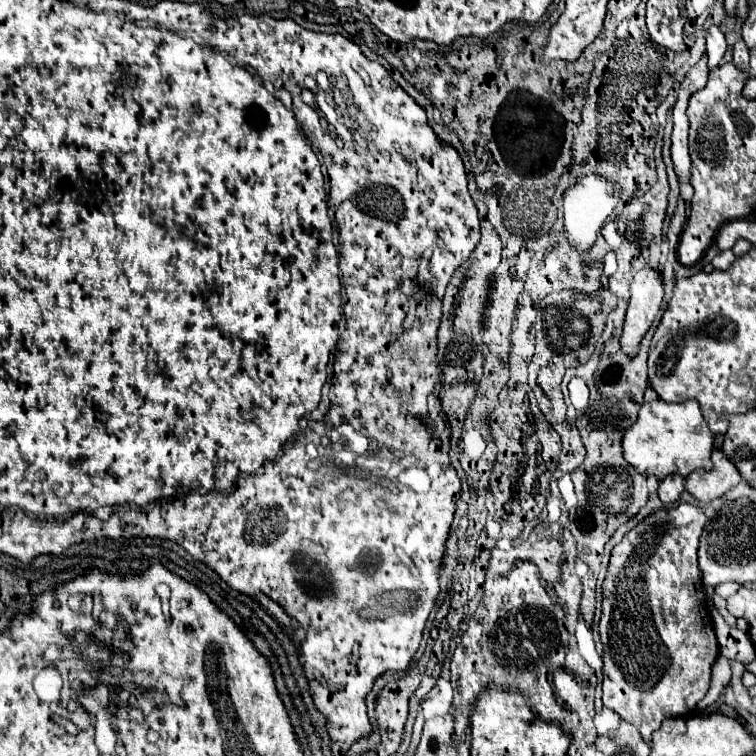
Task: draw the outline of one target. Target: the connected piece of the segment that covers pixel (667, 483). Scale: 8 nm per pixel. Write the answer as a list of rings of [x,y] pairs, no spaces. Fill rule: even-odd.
[[[670,475],[670,477],[666,477],[666,479],[660,481],[658,495],[660,495],[662,503],[674,503],[674,501],[678,501],[680,493],[684,491],[682,481],[684,481],[684,477],[674,477],[674,475]]]

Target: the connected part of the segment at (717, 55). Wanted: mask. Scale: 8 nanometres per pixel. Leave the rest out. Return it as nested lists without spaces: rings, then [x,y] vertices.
[[[710,25],[706,33],[706,55],[708,55],[708,67],[714,69],[720,59],[726,53],[726,35],[720,31],[718,25]]]

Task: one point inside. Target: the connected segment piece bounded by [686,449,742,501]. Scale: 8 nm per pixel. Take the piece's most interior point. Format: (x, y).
(704, 485)

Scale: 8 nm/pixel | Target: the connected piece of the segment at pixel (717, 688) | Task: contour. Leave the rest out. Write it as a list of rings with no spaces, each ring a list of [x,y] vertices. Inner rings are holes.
[[[718,657],[716,663],[712,665],[710,689],[708,689],[706,697],[698,703],[698,711],[704,711],[708,705],[712,705],[712,703],[720,697],[724,687],[729,684],[730,679],[731,668],[730,665],[728,665],[728,659]]]

